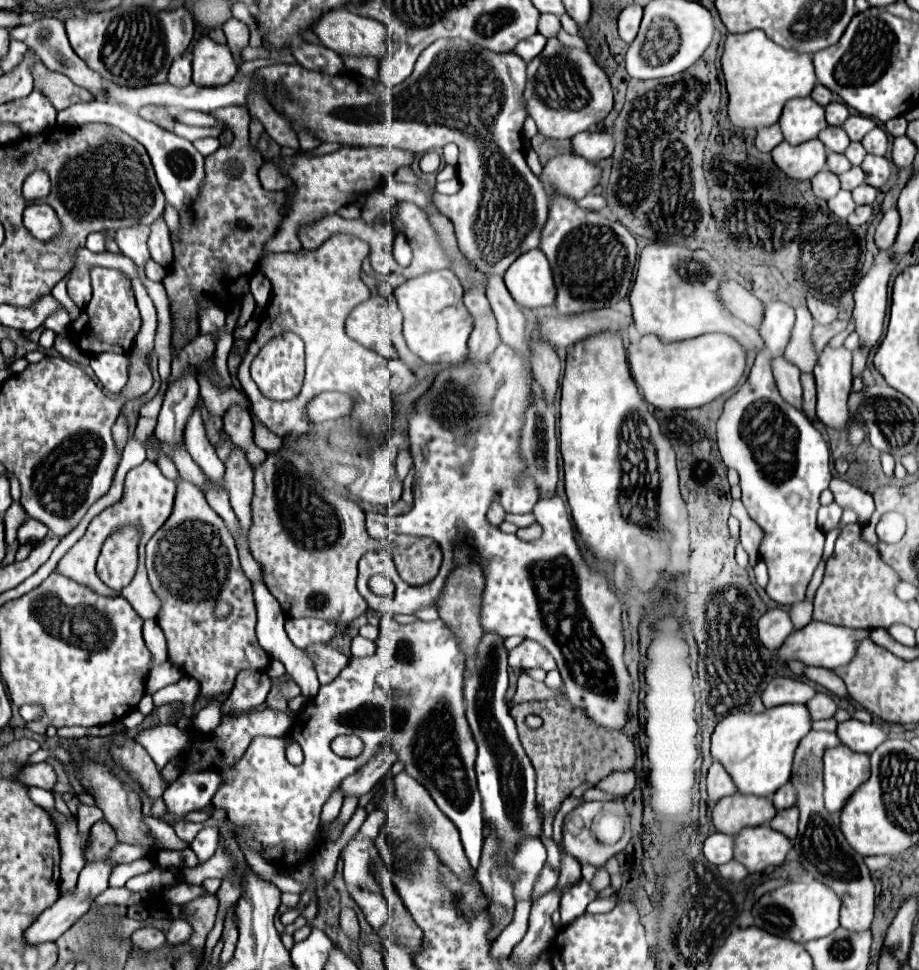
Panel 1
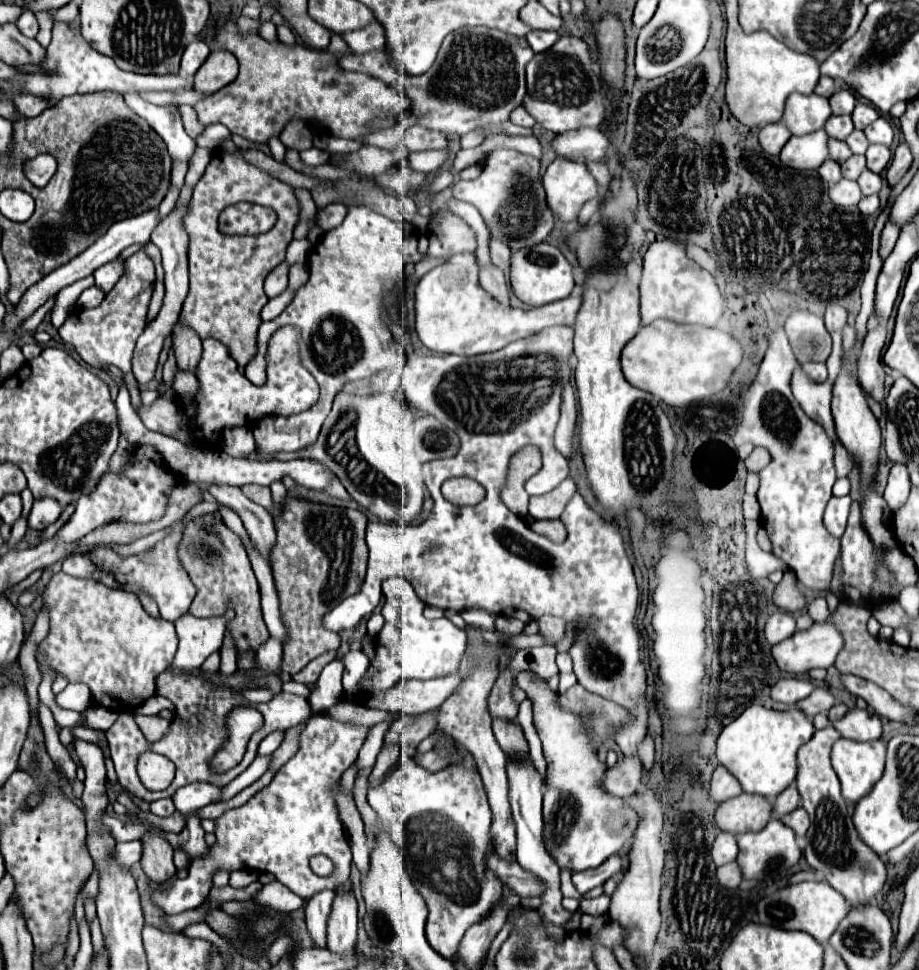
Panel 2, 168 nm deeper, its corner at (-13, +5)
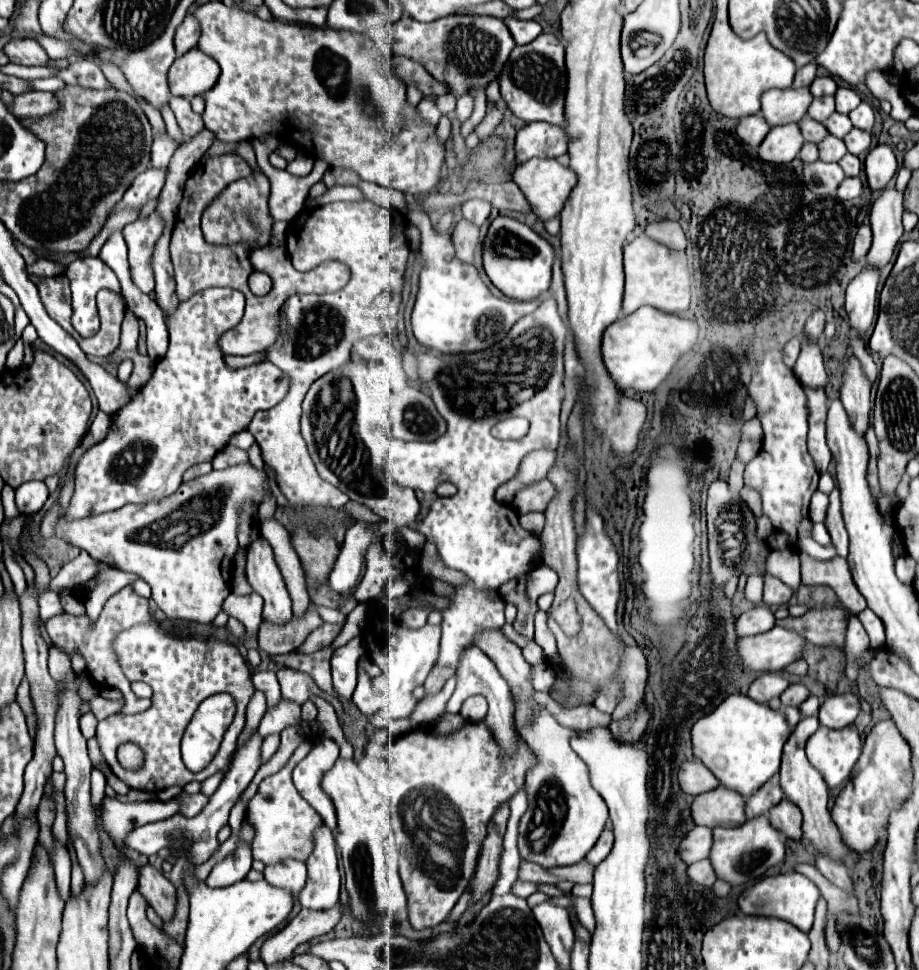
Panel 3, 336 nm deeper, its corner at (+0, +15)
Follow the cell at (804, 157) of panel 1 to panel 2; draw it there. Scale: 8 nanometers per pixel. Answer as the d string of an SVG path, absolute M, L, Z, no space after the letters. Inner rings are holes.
M817 130L809 136L791 136L781 150L781 162L795 170L817 170L827 158L829 136L825 130Z

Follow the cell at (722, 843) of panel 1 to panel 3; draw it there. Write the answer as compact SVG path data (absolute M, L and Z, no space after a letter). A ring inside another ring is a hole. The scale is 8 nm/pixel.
M694 826L680 842L678 846L678 854L686 864L698 862L708 858L712 848L712 828L704 828L704 826Z

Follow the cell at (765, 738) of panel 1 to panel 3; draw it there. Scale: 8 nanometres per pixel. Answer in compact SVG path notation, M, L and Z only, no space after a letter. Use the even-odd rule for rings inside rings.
M732 694L692 726L692 752L724 788L748 798L780 770L782 746L788 736L790 728L782 712L758 704L748 696Z

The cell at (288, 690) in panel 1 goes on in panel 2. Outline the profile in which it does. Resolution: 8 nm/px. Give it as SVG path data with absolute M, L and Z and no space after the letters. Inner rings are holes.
M335 652L321 654L319 658L315 658L313 662L309 662L301 672L293 674L291 678L293 678L295 682L301 682L301 684L315 684L317 678L319 678L319 674L321 674L321 670L323 670L323 666L329 664L333 658L335 658Z

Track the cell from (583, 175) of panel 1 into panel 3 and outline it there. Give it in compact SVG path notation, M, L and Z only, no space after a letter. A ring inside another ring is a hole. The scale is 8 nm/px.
M568 156L568 166L564 166L564 164L558 164L558 162L556 162L556 158L543 158L543 159L532 158L528 160L528 162L524 162L524 164L520 164L520 166L518 166L516 170L514 170L514 174L512 174L512 180L514 180L516 184L518 184L518 188L522 190L522 194L524 194L524 196L526 196L526 200L530 202L530 206L532 206L532 212L534 212L534 214L536 214L536 216L538 216L538 218L540 218L542 222L546 222L546 220L550 220L550 218L556 218L556 216L560 214L560 210L562 210L562 208L564 208L564 204L566 204L566 198L568 198L568 196L570 196L570 192L572 192L572 186L576 186L576 174L574 174L574 172L570 170L569 156Z

